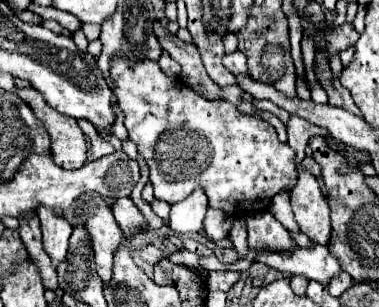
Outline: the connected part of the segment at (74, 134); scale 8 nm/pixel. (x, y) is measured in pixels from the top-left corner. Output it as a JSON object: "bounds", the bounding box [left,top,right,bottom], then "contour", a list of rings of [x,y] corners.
{"bounds":[16,87,86,169],"contour":[[[32,87],[16,89],[16,93],[32,107],[34,115],[44,123],[46,131],[50,133],[54,163],[62,169],[82,167],[86,163],[86,141],[76,119],[56,113],[56,109],[52,109]]]}

